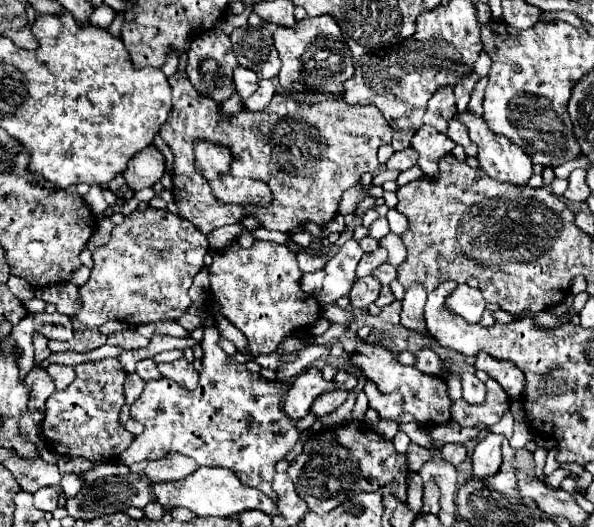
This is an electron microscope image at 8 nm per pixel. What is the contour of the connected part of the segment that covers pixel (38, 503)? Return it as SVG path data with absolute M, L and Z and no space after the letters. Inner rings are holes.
M47 486L47 488L39 488L35 494L35 508L39 510L55 510L57 508L57 498L59 498L59 486Z

